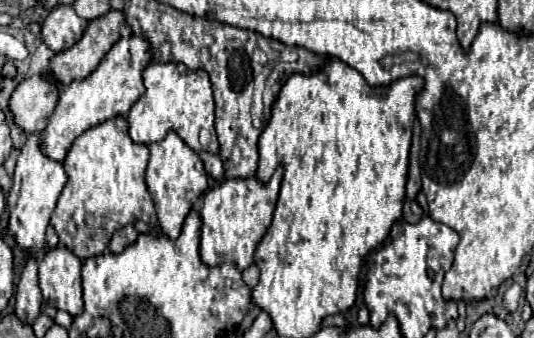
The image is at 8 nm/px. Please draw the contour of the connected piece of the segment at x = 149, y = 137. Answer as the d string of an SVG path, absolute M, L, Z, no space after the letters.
M151 62L143 70L145 94L131 106L125 116L129 124L129 136L135 144L161 142L169 130L175 130L183 142L195 152L219 152L214 128L215 104L213 90L207 72L189 70L183 64L157 64Z

